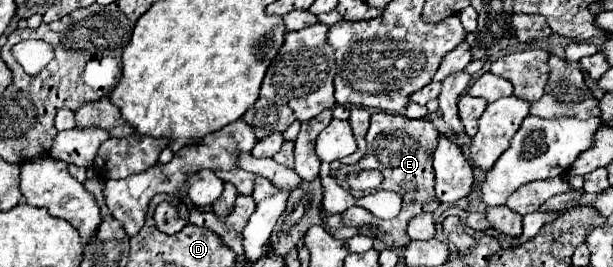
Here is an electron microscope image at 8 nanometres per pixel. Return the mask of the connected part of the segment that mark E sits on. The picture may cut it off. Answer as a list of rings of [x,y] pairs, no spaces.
[[[376,111],[370,117],[370,129],[366,133],[368,149],[366,157],[358,165],[348,165],[342,167],[336,181],[346,189],[346,177],[352,173],[360,173],[366,169],[376,169],[384,175],[382,181],[386,181],[388,189],[398,191],[402,195],[402,211],[390,219],[378,219],[370,211],[362,207],[350,207],[342,213],[344,225],[352,227],[374,227],[378,231],[378,239],[388,245],[388,247],[404,247],[410,243],[410,237],[406,235],[408,221],[420,213],[426,211],[436,211],[440,203],[434,197],[434,171],[432,171],[432,153],[438,143],[438,131],[428,119],[408,119],[404,115],[394,115],[394,113],[382,113]]]

